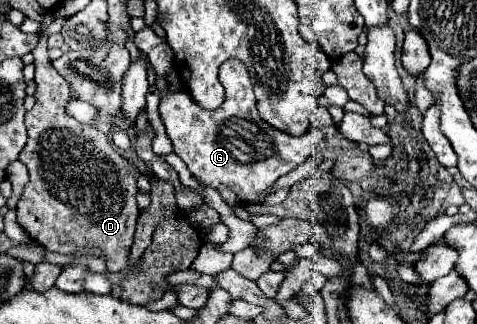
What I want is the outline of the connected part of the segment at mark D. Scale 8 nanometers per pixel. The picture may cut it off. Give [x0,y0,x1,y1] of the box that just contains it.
[17,39,139,271]

